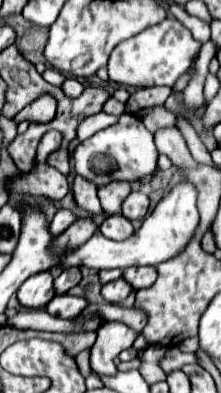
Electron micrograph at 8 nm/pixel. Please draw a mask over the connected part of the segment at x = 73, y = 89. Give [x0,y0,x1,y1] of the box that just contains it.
[62,77,84,95]

